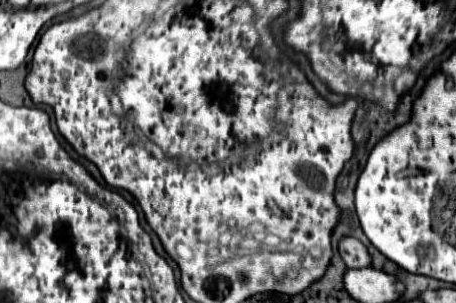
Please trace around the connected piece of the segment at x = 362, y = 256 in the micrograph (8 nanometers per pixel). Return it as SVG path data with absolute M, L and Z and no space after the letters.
M342 237L340 243L338 243L338 251L340 251L340 257L344 259L346 267L368 267L370 265L370 255L366 251L366 247L354 239L354 237Z

